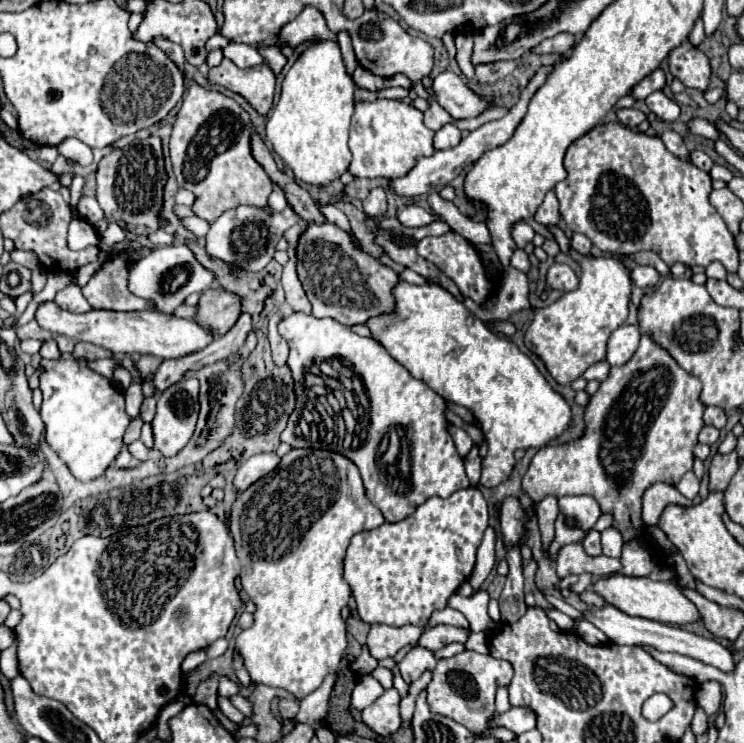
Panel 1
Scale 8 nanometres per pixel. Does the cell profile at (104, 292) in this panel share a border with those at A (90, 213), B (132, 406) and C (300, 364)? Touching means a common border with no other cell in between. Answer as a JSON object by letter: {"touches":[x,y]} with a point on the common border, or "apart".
{"A":"apart","B":"apart","C":"apart"}

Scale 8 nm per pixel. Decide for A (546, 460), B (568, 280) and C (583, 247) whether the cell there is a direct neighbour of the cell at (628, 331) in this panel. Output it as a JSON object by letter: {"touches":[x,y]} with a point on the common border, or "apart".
{"A":{"touches":[631,356]},"B":"apart","C":"apart"}

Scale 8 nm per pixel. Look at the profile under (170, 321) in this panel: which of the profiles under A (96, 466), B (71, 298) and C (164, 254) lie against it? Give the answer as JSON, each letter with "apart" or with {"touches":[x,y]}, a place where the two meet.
{"A":{"touches":[97,345]},"B":{"touches":[70,311]},"C":{"touches":[162,311]}}

